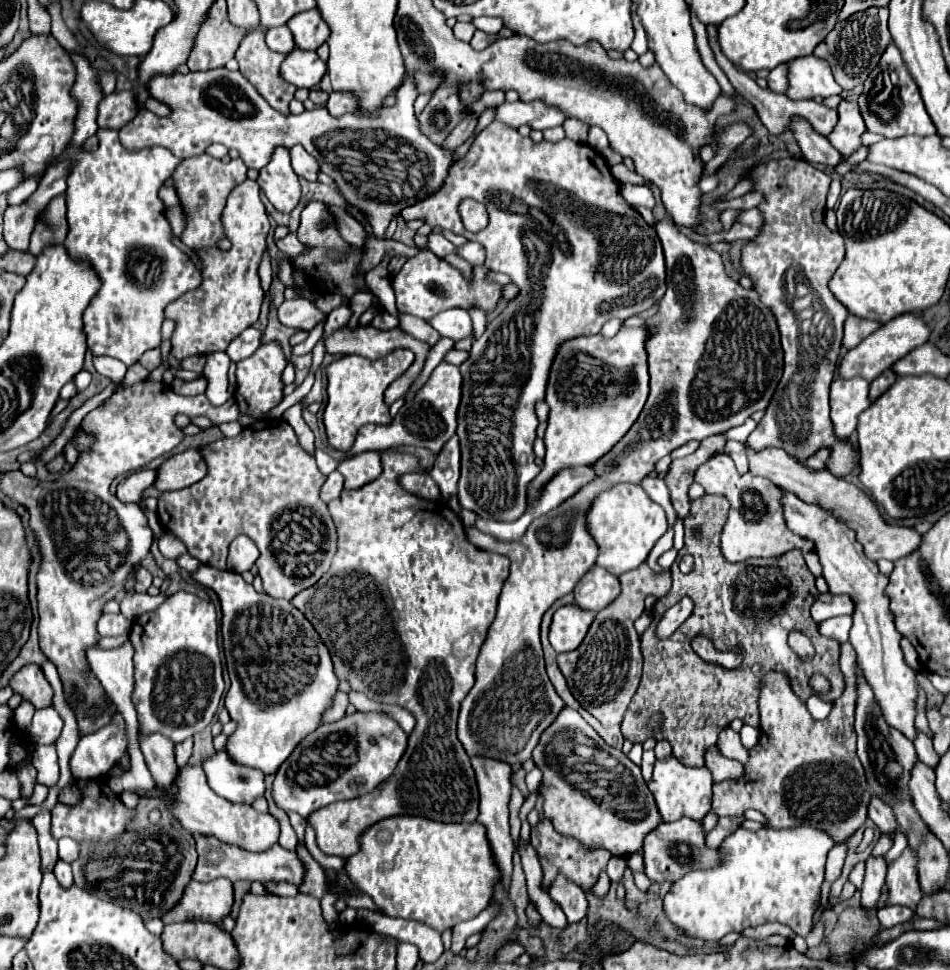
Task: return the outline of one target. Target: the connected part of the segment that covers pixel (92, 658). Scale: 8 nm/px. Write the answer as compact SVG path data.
M91 646L85 652L93 674L99 678L115 708L123 714L127 734L133 738L137 730L137 712L131 704L133 692L133 654L103 654L101 648Z

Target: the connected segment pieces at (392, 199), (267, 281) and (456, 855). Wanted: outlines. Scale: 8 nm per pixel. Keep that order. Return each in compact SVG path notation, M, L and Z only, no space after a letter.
M227 68L175 74L169 77L156 76L149 82L149 92L157 101L169 104L173 108L173 114L169 118L159 118L153 112L137 114L127 126L119 130L121 144L127 150L137 152L144 148L167 148L177 158L185 160L185 158L203 154L209 144L219 142L219 144L225 144L227 148L235 148L247 168L261 170L271 158L273 148L277 146L293 148L295 144L301 144L319 162L319 168L333 178L341 196L367 218L377 238L383 238L385 222L391 222L391 218L399 214L399 210L435 194L445 184L449 176L449 168L455 162L453 150L447 150L431 142L421 132L421 124L417 116L413 114L413 106L409 106L409 96L417 96L411 74L409 74L409 80L395 94L397 102L393 106L379 108L377 114L373 116L363 114L363 112L351 112L351 114L335 118L325 106L319 106L311 112L303 112L299 116L293 116L293 114L283 116L279 112L273 112L273 108L259 96L259 92L251 86L251 82L241 72L229 72Z
M265 248L265 252L263 252L261 264L259 264L259 276L261 276L263 290L267 292L267 290L269 290L269 286L271 286L271 280L273 280L273 272L271 272L271 260L269 260L269 250L267 250L267 248Z
M407 814L369 826L359 836L359 852L345 860L343 870L351 884L361 894L371 896L383 914L417 920L439 932L485 910L497 884L481 824L443 824Z

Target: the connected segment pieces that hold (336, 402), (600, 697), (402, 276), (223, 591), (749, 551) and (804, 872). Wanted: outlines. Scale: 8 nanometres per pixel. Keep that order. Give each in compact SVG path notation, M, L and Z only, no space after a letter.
M393 350L389 356L379 360L367 360L363 356L343 356L327 366L327 406L323 412L323 422L327 430L327 442L335 450L347 452L355 442L357 430L365 424L391 424L389 406L383 402L385 388L403 374L413 362L409 350Z
M641 564L639 568L637 568L639 578L625 578L625 574L619 576L621 594L611 606L597 612L583 644L573 652L557 654L557 664L569 684L571 694L605 728L623 722L625 710L641 680L643 656L639 648L639 634L633 622L643 614L643 600L645 596L651 594L663 598L671 590L671 572L657 574L647 564Z
M421 252L413 258L409 258L403 268L391 276L391 286L395 290L395 298L397 298L397 310L401 314L411 314L423 320L431 320L433 316L437 316L439 312L453 308L453 306L461 306L461 308L469 308L469 306L479 306L485 312L491 312L501 296L501 286L499 284L491 284L485 280L485 266L473 268L475 278L473 282L467 282L459 270L455 270L453 266L449 266L445 260L437 258L433 252Z
M201 566L197 572L193 572L193 578L219 594L223 610L221 632L223 632L227 670L231 678L231 688L225 696L225 708L231 720L237 722L237 730L229 736L225 750L235 764L257 768L265 776L275 774L277 768L289 758L293 748L319 726L323 708L327 708L331 696L337 690L337 678L331 668L331 656L323 646L323 642L319 640L315 628L311 628L309 620L291 602L275 600L267 594L255 592L255 588L249 586L241 578L241 574L229 570L215 570L211 566Z
M715 454L707 462L703 462L695 472L695 482L705 488L707 494L719 494L725 496L731 504L731 512L727 518L727 524L721 532L721 552L723 558L729 562L741 562L745 558L777 558L793 548L803 552L805 564L809 566L813 576L821 576L821 564L815 556L815 548L809 540L803 540L801 536L795 536L787 530L783 520L783 508L781 508L781 490L771 484L767 478L751 476L751 474L739 474L735 470L735 464L725 454Z
M811 826L759 832L747 832L739 828L731 836L727 836L717 848L721 858L719 866L689 872L687 876L673 882L671 890L665 894L663 900L665 916L685 934L701 938L705 942L715 942L729 932L741 932L747 926L759 926L765 922L787 924L797 936L805 938L811 932L815 900L819 898L819 890L823 884L825 856L833 846L835 842L827 832L821 832Z

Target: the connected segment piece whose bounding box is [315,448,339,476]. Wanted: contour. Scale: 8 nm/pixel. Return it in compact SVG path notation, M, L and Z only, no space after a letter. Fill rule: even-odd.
M315 450L315 460L317 460L317 466L319 466L319 470L321 470L321 474L323 476L329 476L335 468L337 468L337 460L333 460L329 454L325 454L323 450Z

